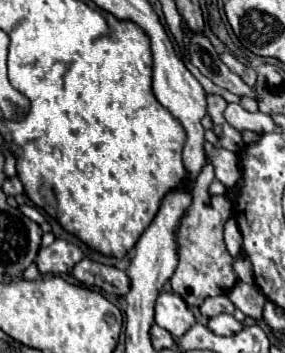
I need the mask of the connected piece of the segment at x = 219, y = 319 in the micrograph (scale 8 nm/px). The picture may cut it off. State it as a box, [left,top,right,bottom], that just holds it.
[207,314,243,336]

